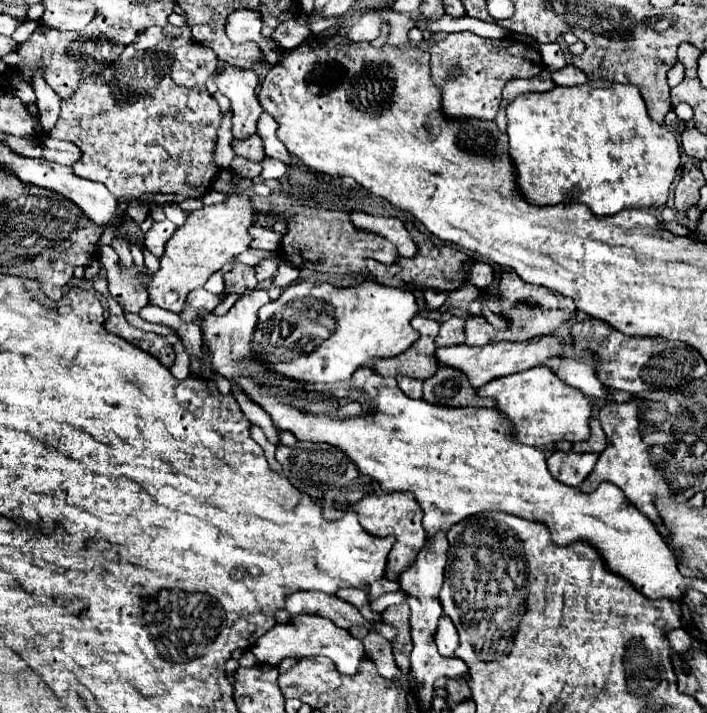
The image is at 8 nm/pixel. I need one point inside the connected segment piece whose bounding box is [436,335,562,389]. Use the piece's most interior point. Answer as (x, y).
(482, 364)

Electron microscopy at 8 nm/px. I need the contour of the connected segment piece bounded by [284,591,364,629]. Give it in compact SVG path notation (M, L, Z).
M322 591L292 593L284 601L284 609L290 615L304 615L304 613L320 615L346 629L350 629L354 625L364 625L364 617L352 603L342 601L336 595L322 593Z

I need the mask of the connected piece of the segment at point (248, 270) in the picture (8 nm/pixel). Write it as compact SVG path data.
M236 263L236 267L224 275L224 285L226 285L226 293L250 293L256 287L256 277L254 277L254 267L248 265L240 265Z

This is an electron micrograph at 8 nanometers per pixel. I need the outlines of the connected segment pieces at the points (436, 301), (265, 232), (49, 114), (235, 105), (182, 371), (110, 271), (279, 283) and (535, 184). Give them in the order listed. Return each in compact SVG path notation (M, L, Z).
M426 289L426 293L424 293L426 309L428 309L428 311L438 309L438 307L446 301L446 297L448 297L448 293L432 293L432 289Z
M250 227L250 235L252 235L252 249L264 249L264 251L274 251L278 249L278 239L282 237L282 233L274 233L270 229L264 227Z
M38 75L34 77L34 91L36 91L36 97L38 97L38 123L42 129L50 131L58 117L60 117L60 97L52 91L50 85L44 83L44 79Z
M222 65L214 83L218 91L232 101L234 137L248 137L250 133L254 133L254 121L258 121L258 113L262 113L262 107L254 95L258 75L252 69Z
M174 343L172 345L174 347L174 351L176 351L176 361L174 361L174 365L170 367L170 373L176 377L176 379L186 379L188 375L190 375L190 371L188 371L188 353L186 353L186 349L184 349L184 345L182 343Z
M108 245L100 247L100 263L108 275L110 295L124 311L138 313L144 305L148 305L146 281L136 265L132 269L124 269L116 251Z
M290 263L279 265L278 272L273 280L274 286L285 289L292 285L299 277L300 268Z
M588 81L584 85L578 87L554 87L552 91L546 93L526 93L526 95L518 95L506 109L508 115L508 137L510 137L510 155L516 163L516 171L518 171L518 183L520 189L524 193L524 197L530 203L536 205L556 205L556 203L584 203L590 207L590 211L598 217L608 217L614 215L622 209L638 209L638 207L664 207L668 201L668 191L670 185L674 181L676 169L680 165L680 147L678 141L674 137L674 133L666 127L660 125L656 121L652 121L646 113L646 105L642 101L642 95L638 93L638 89L634 89L634 85L614 85L612 81Z

